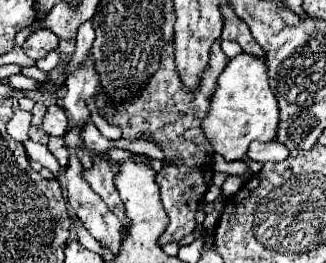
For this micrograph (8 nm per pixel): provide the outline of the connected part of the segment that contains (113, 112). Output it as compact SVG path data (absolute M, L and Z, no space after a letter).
M218 39L210 47L208 67L200 77L200 85L196 93L192 93L192 89L184 87L184 83L180 81L178 69L174 65L174 47L172 47L172 41L168 41L162 49L160 69L152 75L146 87L140 89L132 99L122 101L118 105L110 101L108 95L102 93L102 87L98 87L98 93L96 93L98 113L110 125L118 125L122 129L124 139L130 139L130 141L146 139L164 151L162 169L156 175L156 183L160 187L160 199L170 217L170 225L162 233L158 241L160 245L166 245L170 241L180 241L182 237L192 233L192 229L196 227L196 209L204 201L204 195L212 183L214 149L204 137L200 125L208 113L208 105L216 87L216 79L224 71L226 63L228 63L228 57L222 53L220 39Z

